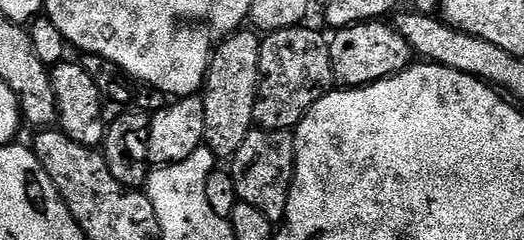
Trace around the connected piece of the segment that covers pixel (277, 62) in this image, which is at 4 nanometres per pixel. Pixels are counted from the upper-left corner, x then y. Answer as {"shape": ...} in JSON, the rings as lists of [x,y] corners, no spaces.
{"shape":[[[278,29],[276,33],[266,34],[259,47],[259,93],[255,97],[254,124],[260,129],[294,130],[305,119],[307,112],[321,100],[326,93],[332,92],[336,84],[333,63],[331,62],[331,42],[322,37],[315,29]]]}

